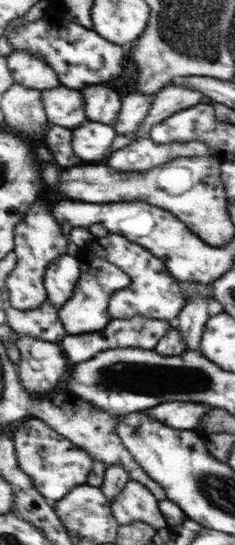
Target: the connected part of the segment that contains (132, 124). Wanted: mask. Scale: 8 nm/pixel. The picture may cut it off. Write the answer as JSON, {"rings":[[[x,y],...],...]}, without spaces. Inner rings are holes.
{"rings":[[[132,93],[124,97],[124,113],[119,114],[119,119],[114,123],[115,130],[124,137],[134,137],[138,134],[140,125],[144,123],[150,107],[152,107],[154,95],[142,95]]]}

